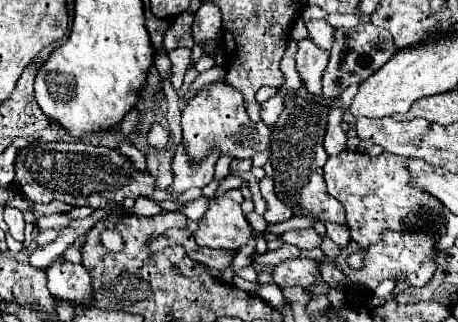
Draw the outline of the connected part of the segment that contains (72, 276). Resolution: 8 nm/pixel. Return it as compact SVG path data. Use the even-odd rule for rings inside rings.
M51 263L47 267L47 287L63 301L87 303L93 297L91 275L77 263Z

